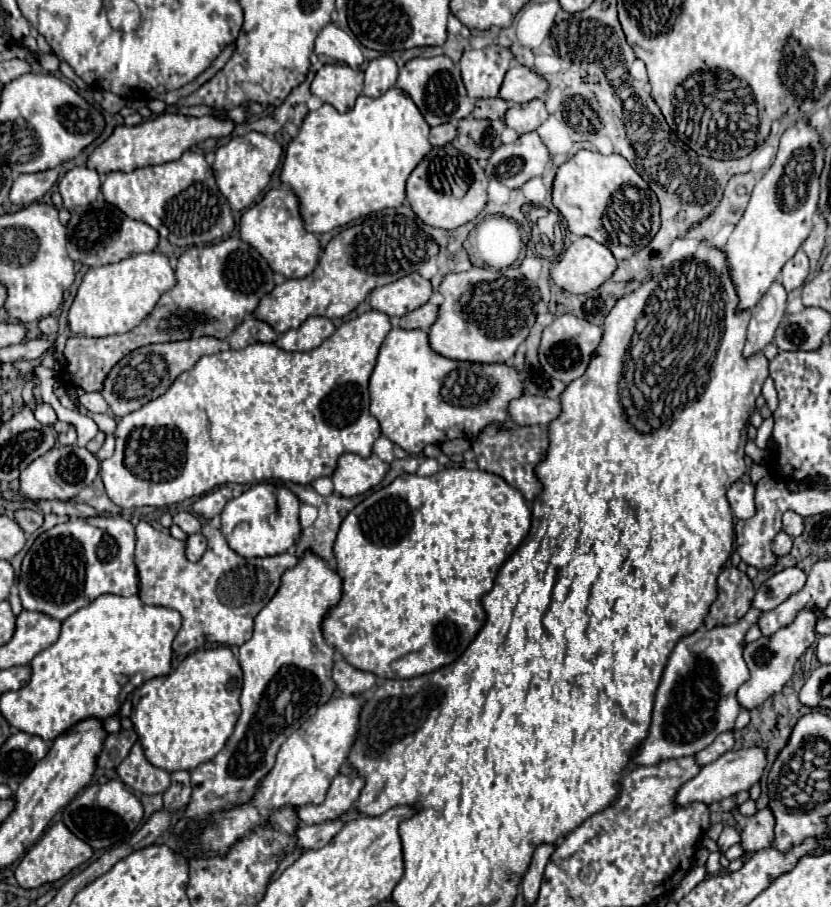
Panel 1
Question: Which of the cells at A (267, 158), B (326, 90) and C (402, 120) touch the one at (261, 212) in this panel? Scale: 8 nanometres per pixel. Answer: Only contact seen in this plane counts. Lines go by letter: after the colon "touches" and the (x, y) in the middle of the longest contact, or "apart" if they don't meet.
A: touches (247, 208)
B: apart
C: touches (299, 211)

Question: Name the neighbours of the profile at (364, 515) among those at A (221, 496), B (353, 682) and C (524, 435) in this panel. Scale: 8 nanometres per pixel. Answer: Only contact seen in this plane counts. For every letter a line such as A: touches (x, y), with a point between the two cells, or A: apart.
A: apart
B: touches (355, 667)
C: touches (506, 483)

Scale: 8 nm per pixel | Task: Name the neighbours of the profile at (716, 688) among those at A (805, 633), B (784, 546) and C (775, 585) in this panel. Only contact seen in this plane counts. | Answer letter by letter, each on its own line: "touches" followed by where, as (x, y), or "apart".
A: touches (746, 680)
B: apart
C: touches (757, 609)

